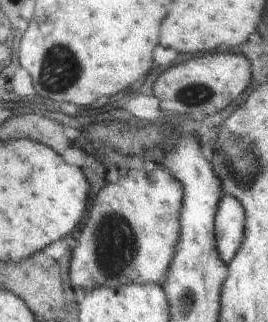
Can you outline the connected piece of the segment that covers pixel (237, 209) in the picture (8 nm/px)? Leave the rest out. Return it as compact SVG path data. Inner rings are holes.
M223 195L215 216L216 248L228 264L238 252L245 235L245 210L239 200Z

